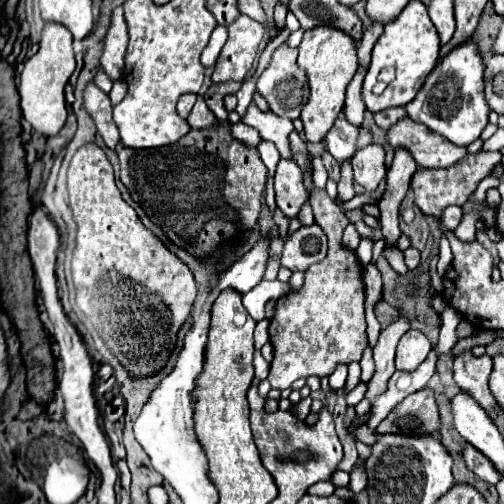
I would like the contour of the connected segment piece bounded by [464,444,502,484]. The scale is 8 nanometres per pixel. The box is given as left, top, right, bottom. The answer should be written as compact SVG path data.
M466 444L466 448L464 448L464 460L466 460L466 466L476 476L480 476L484 482L488 482L488 484L498 484L498 480L502 478L502 474L494 468L494 464L482 452L478 452L472 444Z

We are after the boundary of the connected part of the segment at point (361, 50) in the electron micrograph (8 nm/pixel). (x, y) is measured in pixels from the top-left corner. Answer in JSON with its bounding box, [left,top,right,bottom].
[358,24,384,70]

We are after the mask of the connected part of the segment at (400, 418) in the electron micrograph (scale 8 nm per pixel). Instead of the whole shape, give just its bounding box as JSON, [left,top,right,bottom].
[376,388,440,434]

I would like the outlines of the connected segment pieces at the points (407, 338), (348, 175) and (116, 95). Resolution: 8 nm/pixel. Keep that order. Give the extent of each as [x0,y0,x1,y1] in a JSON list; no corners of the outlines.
[[396,330,432,372],[338,160,354,200],[108,80,128,104]]

